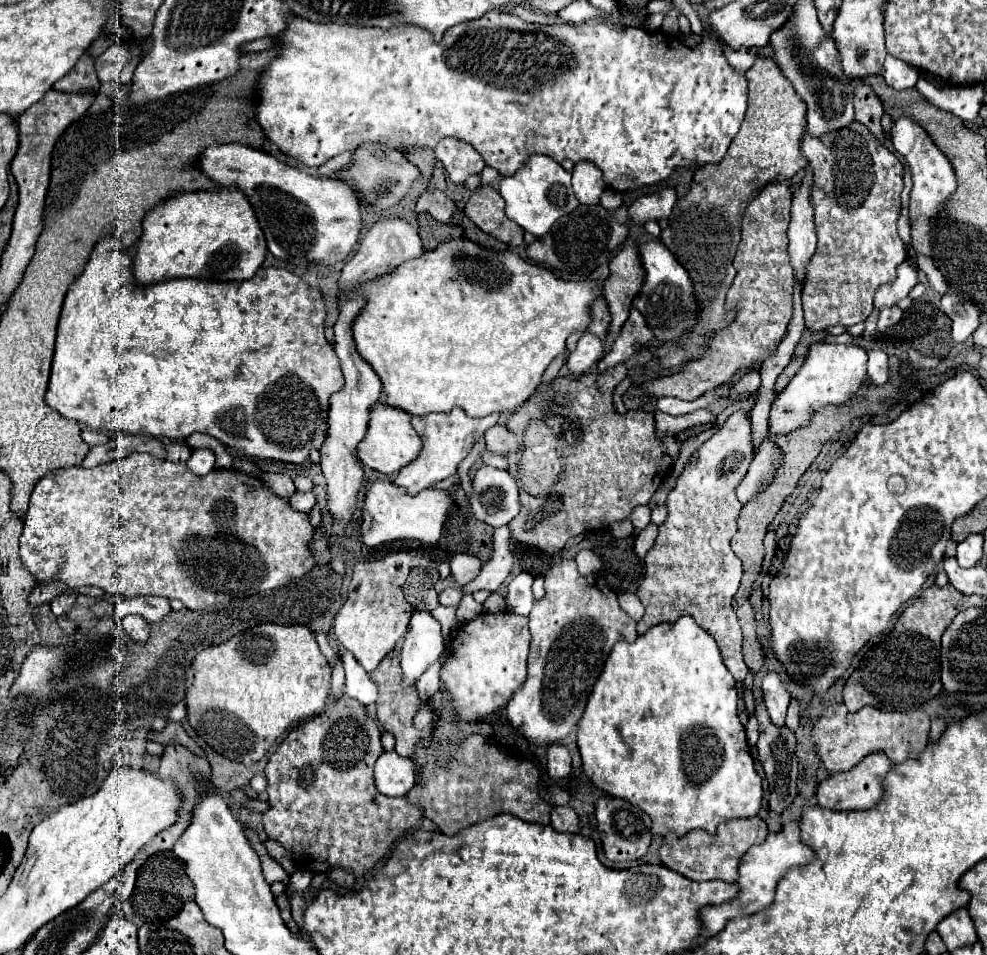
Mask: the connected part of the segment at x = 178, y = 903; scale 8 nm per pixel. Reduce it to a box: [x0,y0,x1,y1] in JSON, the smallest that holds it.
[130,852,194,922]

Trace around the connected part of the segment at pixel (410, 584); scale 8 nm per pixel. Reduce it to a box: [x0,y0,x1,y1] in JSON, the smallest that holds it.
[404,566,438,610]

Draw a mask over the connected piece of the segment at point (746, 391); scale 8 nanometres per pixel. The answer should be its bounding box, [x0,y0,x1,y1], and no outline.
[730,370,760,396]

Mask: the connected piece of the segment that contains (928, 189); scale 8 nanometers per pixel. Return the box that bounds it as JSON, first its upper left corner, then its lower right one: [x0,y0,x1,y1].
[892,116,956,256]

